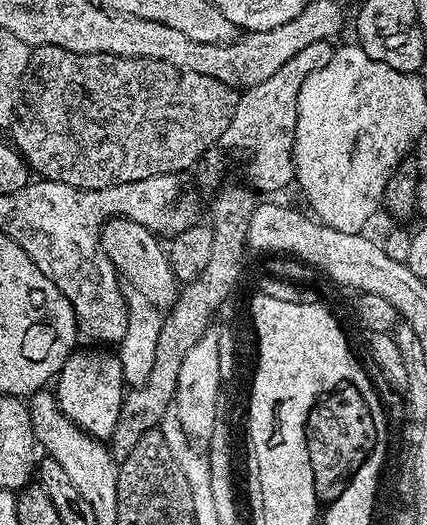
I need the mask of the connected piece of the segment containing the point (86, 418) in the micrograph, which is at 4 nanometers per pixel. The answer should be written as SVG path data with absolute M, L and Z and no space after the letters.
M75 349L62 365L56 385L58 407L73 418L75 426L91 436L108 436L114 431L114 419L120 416L124 397L122 365L117 353L97 354L94 350Z

